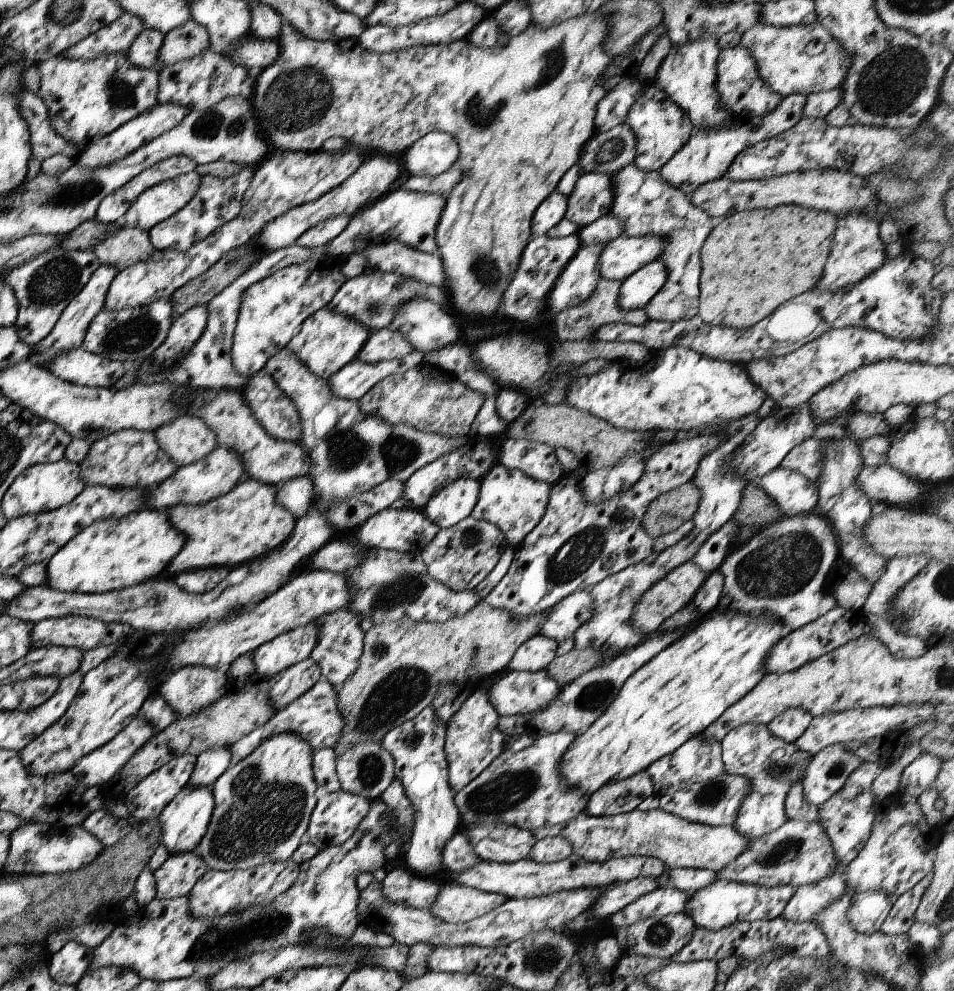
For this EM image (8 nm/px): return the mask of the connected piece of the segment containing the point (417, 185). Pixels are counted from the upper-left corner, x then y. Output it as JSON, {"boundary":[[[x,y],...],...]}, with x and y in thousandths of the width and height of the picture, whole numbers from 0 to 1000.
{"boundary":[[[471,169],[466,174],[455,179],[429,178],[420,188],[413,189],[440,195],[449,194],[458,195],[460,197],[470,197],[471,193],[483,182],[483,179],[484,172],[482,170]]]}

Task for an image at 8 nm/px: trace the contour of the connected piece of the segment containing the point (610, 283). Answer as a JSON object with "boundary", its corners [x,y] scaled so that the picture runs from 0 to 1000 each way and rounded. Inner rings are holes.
{"boundary":[[[629,279],[622,295],[613,303],[610,303],[610,305],[605,306],[603,309],[584,315],[578,326],[582,330],[581,336],[585,345],[617,342],[626,331],[630,328],[638,328],[640,325],[658,326],[665,329],[675,328],[679,322],[674,311],[658,314],[651,313],[647,309],[645,303],[650,287],[649,283],[638,283]]]}

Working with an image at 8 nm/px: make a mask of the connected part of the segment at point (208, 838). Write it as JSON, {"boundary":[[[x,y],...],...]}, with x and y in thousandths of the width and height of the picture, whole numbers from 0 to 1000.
{"boundary":[[[292,740],[288,743],[278,746],[261,763],[247,769],[243,774],[238,775],[234,781],[221,793],[222,804],[224,807],[223,817],[215,837],[215,842],[211,845],[209,852],[204,856],[204,860],[209,866],[216,872],[217,877],[239,879],[244,877],[260,877],[267,873],[275,873],[283,870],[297,870],[304,866],[307,859],[313,854],[313,845],[321,840],[323,827],[327,820],[328,814],[332,809],[329,802],[331,791],[327,782],[326,773],[327,755],[323,749],[316,747],[310,741],[307,740]]]}

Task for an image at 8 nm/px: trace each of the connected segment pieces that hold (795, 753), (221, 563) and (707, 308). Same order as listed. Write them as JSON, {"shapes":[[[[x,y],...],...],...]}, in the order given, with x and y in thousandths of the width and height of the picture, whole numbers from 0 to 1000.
{"shapes":[[[[783,730],[771,733],[755,747],[756,767],[759,779],[778,783],[784,788],[784,800],[778,805],[767,835],[782,847],[794,846],[810,840],[824,828],[822,807],[826,797],[841,788],[847,772],[847,759],[831,750],[811,744],[803,732]]],[[[256,481],[238,498],[210,510],[183,510],[173,516],[177,527],[195,541],[195,546],[171,580],[181,583],[190,576],[225,571],[243,574],[297,549],[306,538],[309,523],[289,506],[289,492]]],[[[840,207],[778,212],[751,223],[733,251],[732,320],[743,329],[785,331],[820,305],[853,291],[865,266],[876,229],[873,215]]]]}

